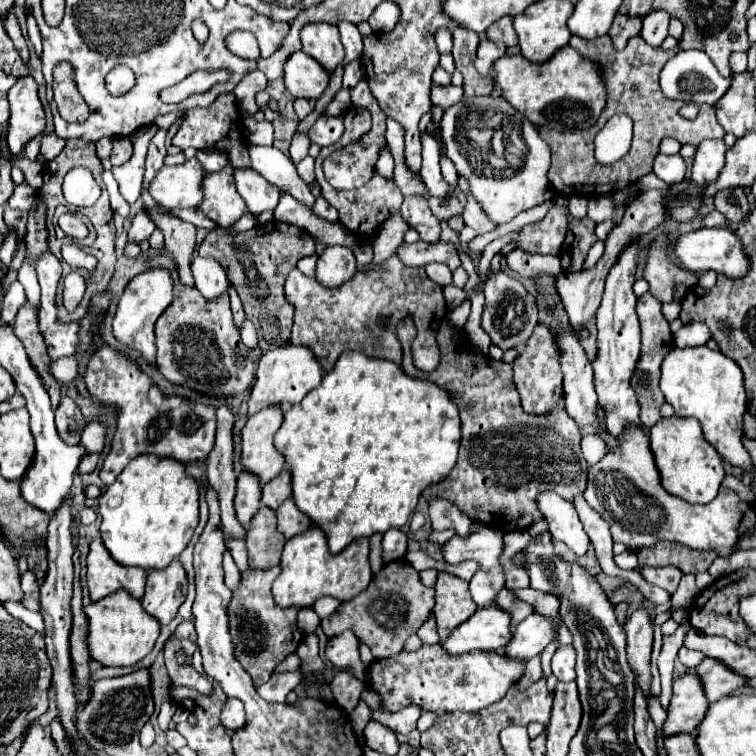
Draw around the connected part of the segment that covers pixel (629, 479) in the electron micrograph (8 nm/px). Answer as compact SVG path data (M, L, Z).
M625 425L619 437L613 437L611 433L599 437L607 443L607 453L599 463L589 467L583 497L609 523L613 541L625 543L631 549L671 541L727 557L735 549L737 535L753 533L755 507L741 501L731 489L721 487L719 495L707 505L691 505L667 493L659 481L649 435L641 425Z

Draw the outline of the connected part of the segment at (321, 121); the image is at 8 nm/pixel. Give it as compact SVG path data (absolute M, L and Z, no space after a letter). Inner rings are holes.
M319 117L309 129L311 143L317 143L319 147L337 143L341 139L341 135L343 135L343 119L341 117Z

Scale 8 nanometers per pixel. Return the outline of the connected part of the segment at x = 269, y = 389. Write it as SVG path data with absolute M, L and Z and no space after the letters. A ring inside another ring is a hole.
M283 345L279 349L267 351L261 361L259 361L259 369L257 369L257 383L251 389L251 397L249 397L249 415L255 415L271 405L295 405L299 403L313 387L317 387L321 383L323 371L319 361L315 359L315 355L307 349L307 347L295 347L295 345Z

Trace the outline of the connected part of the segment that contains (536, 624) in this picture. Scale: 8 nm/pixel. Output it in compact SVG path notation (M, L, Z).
M533 613L525 621L521 621L511 637L511 643L505 647L503 655L513 657L517 661L529 661L539 655L553 641L553 625L549 619Z

